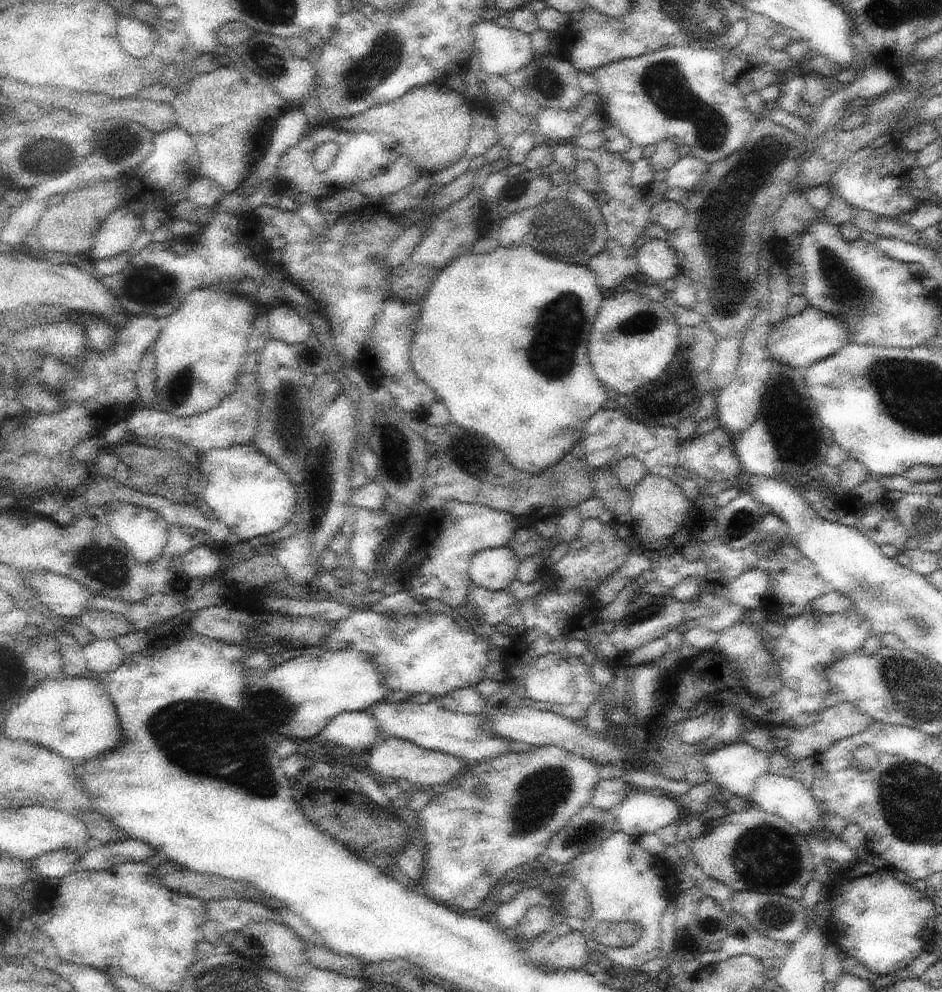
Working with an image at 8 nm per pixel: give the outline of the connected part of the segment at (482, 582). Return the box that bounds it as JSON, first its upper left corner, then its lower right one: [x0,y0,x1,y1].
[469,545,520,591]

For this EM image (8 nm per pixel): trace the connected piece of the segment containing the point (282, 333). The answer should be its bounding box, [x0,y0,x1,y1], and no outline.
[269,303,314,346]

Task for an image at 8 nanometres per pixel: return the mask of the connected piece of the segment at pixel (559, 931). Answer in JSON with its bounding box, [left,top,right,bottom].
[525,922,593,970]

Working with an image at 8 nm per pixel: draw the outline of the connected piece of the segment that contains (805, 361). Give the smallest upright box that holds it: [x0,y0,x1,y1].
[768,306,850,369]

